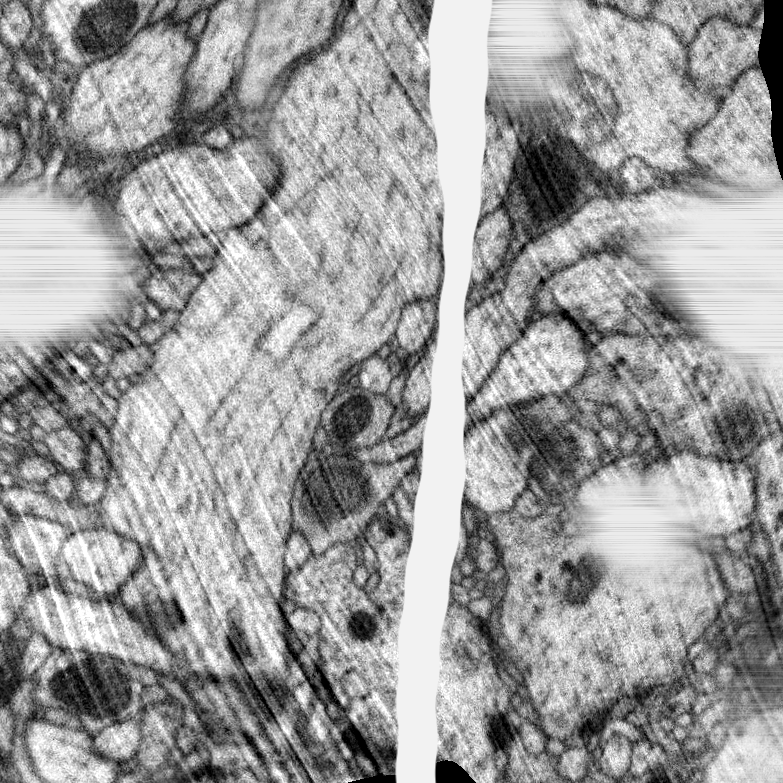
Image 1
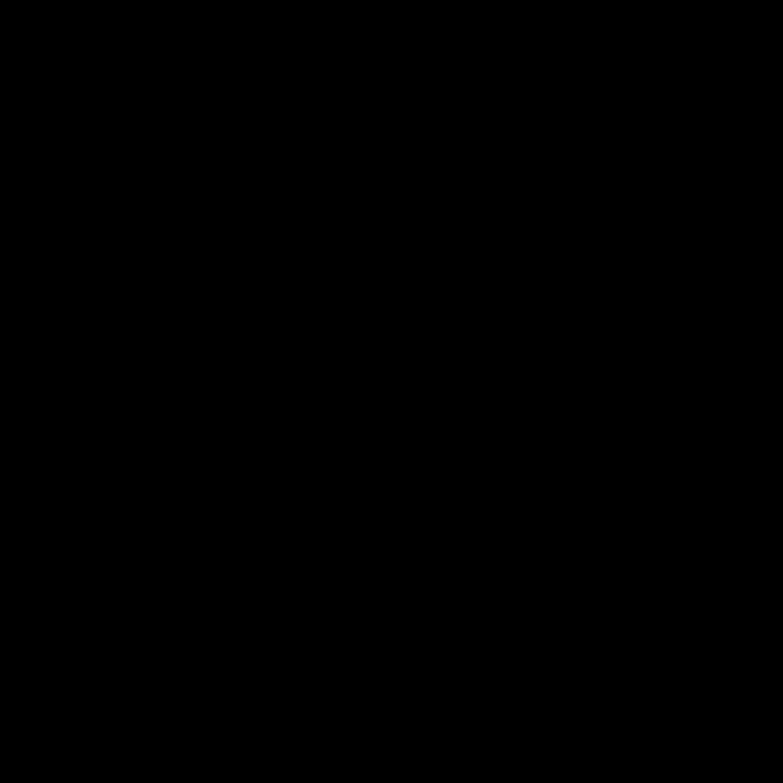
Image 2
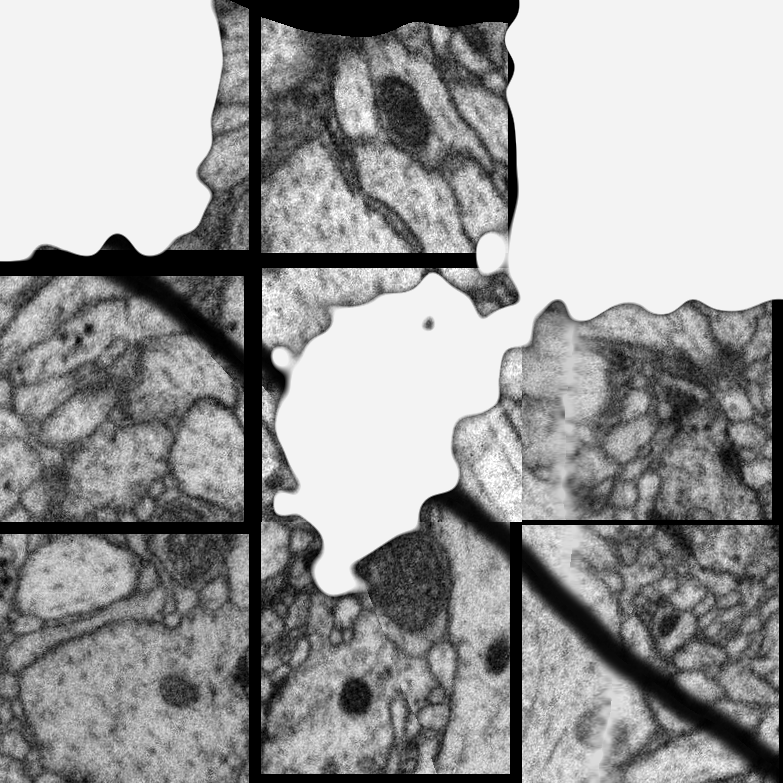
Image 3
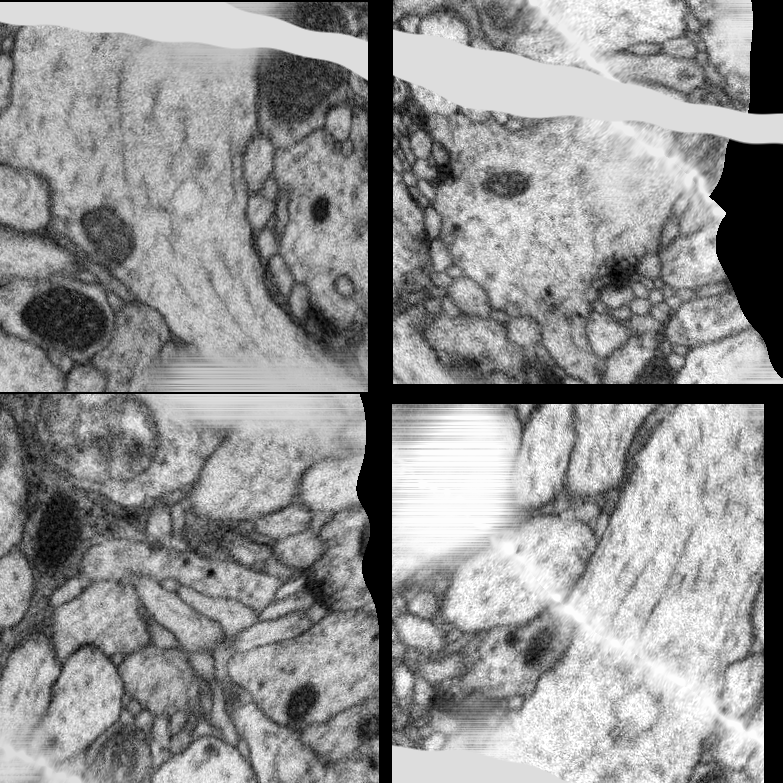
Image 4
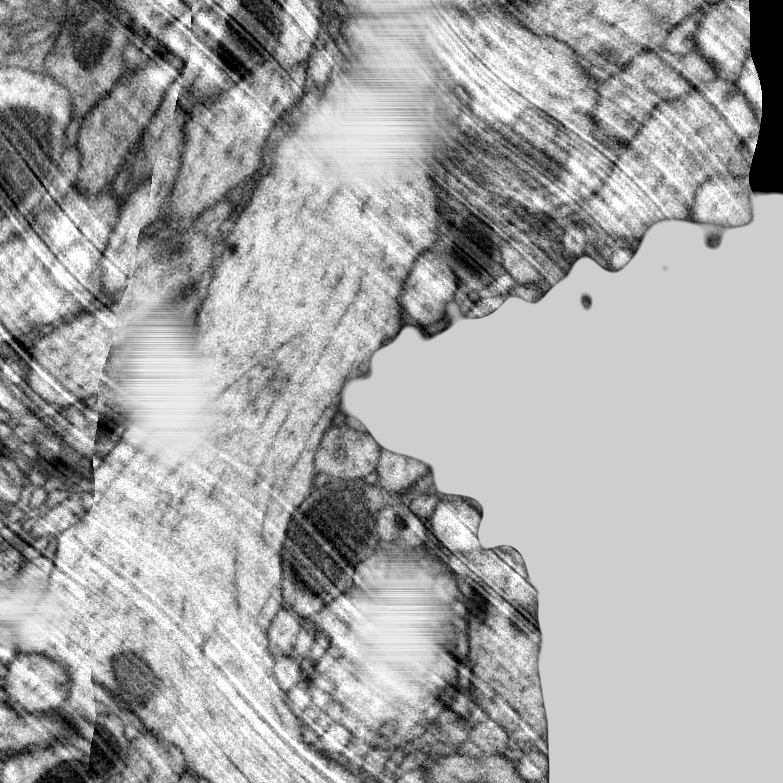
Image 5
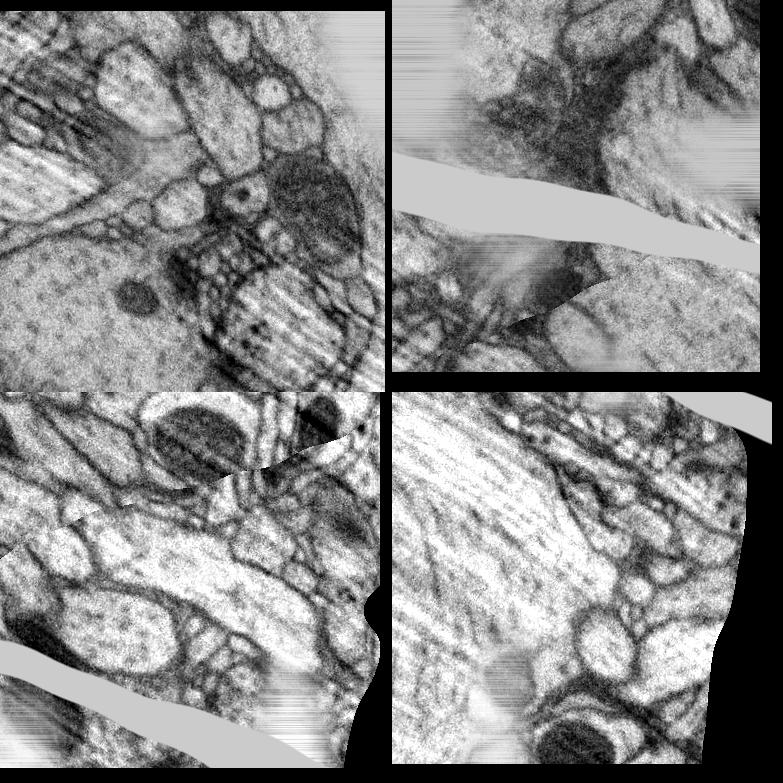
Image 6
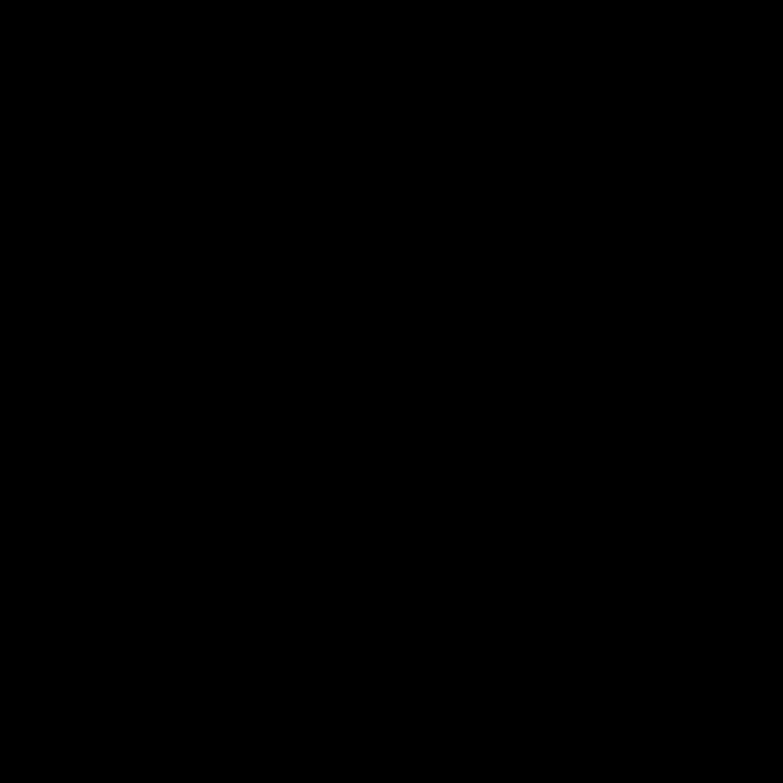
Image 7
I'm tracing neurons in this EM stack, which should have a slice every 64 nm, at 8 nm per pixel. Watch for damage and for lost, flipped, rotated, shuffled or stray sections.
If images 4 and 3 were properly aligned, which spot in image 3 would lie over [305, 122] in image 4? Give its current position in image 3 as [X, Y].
[400, 637]

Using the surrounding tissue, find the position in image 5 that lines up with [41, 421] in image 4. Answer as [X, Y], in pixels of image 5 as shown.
[446, 128]

